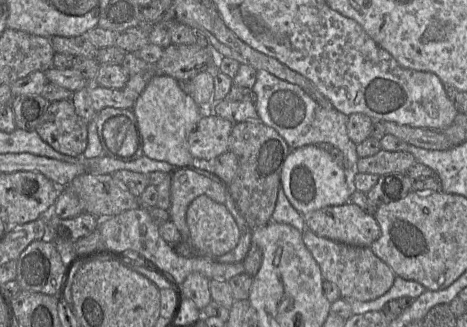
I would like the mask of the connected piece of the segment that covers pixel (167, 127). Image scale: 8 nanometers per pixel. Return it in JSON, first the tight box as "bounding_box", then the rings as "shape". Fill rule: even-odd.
{"bounding_box":[132,74,212,172],"shape":[[[156,74],[136,100],[132,111],[137,120],[144,156],[177,168],[191,166],[211,172],[212,161],[195,161],[188,149],[189,134],[204,110],[180,89],[178,80]]]}

